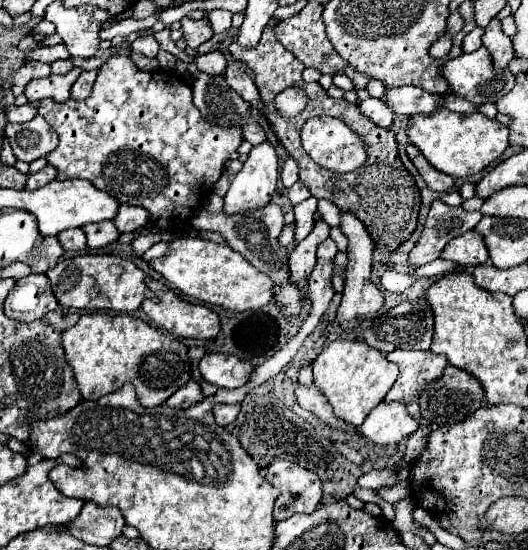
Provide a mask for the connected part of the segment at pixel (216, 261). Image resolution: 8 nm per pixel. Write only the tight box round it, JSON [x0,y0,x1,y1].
[150,238,274,312]

